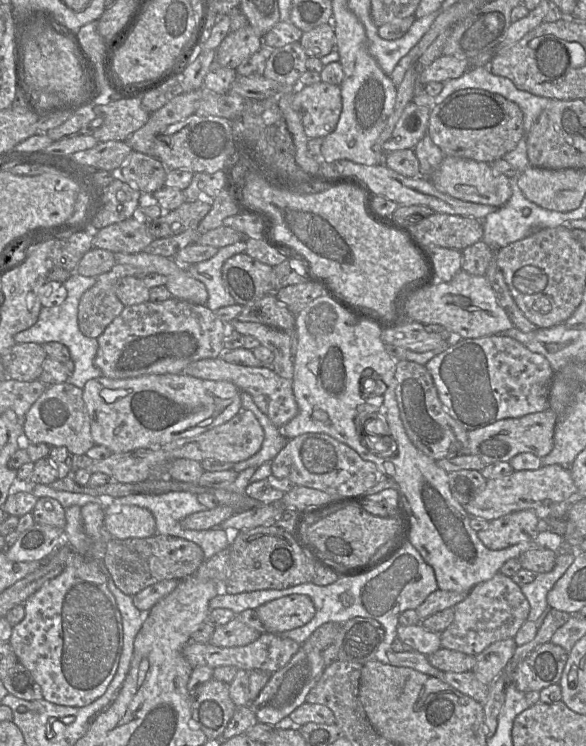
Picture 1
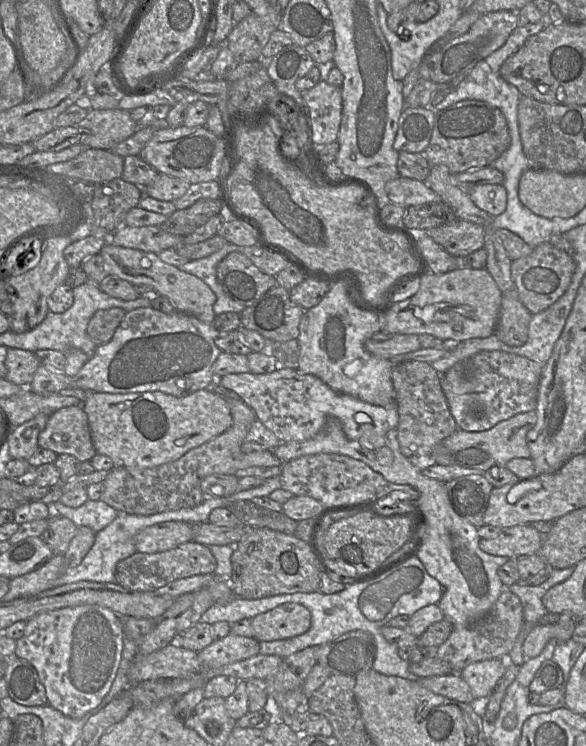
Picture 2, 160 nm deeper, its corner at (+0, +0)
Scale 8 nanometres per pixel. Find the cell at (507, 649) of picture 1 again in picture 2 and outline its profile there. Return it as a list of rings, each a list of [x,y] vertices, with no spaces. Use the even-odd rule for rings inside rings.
[[[494,658],[471,663],[460,675],[469,685],[475,701],[487,698],[506,671],[506,659]]]

